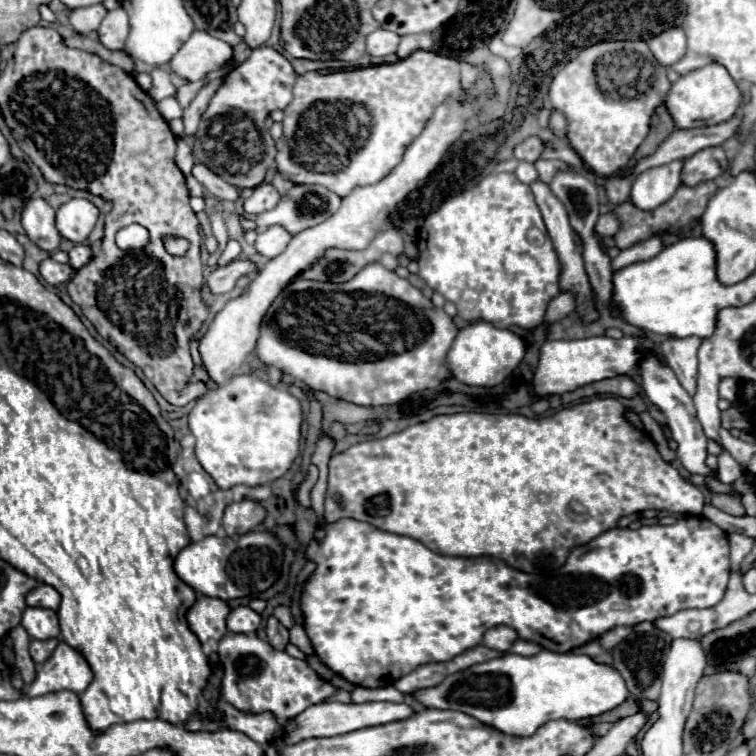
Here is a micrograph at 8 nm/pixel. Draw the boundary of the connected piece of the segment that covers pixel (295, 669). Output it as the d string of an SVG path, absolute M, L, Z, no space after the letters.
M226 634L220 640L218 654L224 664L222 696L242 712L258 714L268 710L278 720L288 720L304 712L308 706L324 702L336 692L336 688L318 678L304 660L296 660L288 652L274 650L256 634Z

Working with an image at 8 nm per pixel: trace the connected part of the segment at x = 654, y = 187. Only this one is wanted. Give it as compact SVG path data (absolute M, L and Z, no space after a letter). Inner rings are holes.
M676 160L666 166L650 168L638 174L630 192L632 204L640 210L652 210L664 204L666 200L670 200L676 188L682 184L680 170L682 170L682 162Z

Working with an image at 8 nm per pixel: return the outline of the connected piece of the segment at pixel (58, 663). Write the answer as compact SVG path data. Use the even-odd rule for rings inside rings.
M60 642L54 654L40 666L38 676L26 688L26 694L44 696L60 690L82 694L90 682L92 682L92 670L88 662L66 642Z

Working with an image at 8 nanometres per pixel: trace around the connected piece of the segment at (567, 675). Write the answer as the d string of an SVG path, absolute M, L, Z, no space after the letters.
M542 650L536 656L520 656L520 654L504 654L500 658L492 658L482 664L474 664L466 670L454 672L446 676L438 686L414 690L412 696L416 702L420 702L426 708L436 710L458 710L464 714L474 716L476 720L512 736L532 736L542 724L548 720L580 720L580 718L592 718L600 716L616 706L620 706L628 698L628 690L624 684L624 678L616 672L612 666L596 664L592 658L586 655L574 654L574 652L552 652Z

